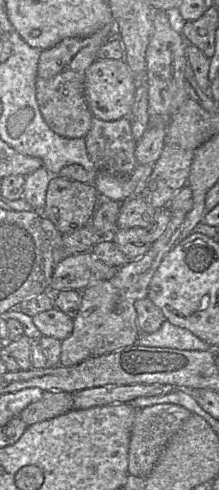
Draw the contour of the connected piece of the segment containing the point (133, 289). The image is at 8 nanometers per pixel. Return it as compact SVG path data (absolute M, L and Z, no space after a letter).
M181 211L171 212L171 220L165 232L151 245L148 252L118 268L111 279L99 281L81 291L82 302L73 318L72 333L61 341L61 366L75 366L87 358L118 351L137 343L140 331L135 303L147 297L150 281L162 259L179 242L186 214Z

